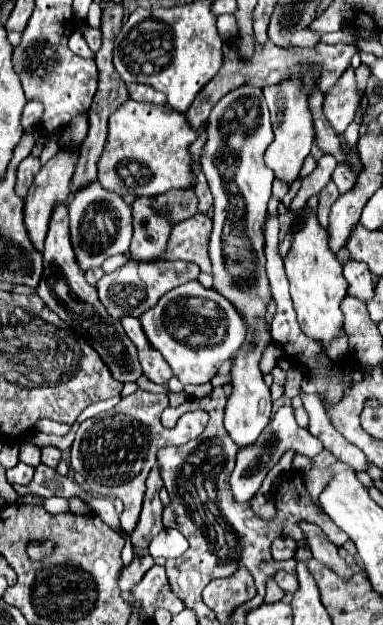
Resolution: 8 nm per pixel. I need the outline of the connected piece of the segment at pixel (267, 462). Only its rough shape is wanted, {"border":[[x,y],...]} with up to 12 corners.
{"border":[[281,407],[253,447],[237,455],[231,489],[241,503],[259,491],[287,449],[323,451]]}

